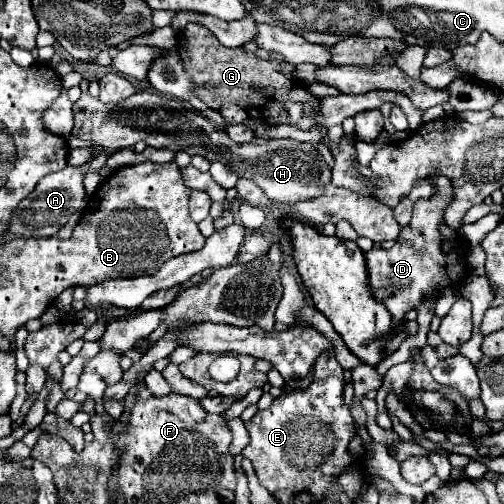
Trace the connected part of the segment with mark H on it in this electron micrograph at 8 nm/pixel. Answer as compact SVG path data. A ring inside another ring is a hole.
M84 92L74 110L74 128L72 136L80 140L94 142L108 152L120 148L132 148L136 142L146 142L152 148L184 150L190 156L200 154L208 160L220 160L230 164L238 176L252 176L256 184L264 190L268 198L282 202L296 202L302 198L314 198L320 194L320 186L330 180L330 170L320 156L320 152L310 142L298 140L252 140L248 144L236 144L228 134L210 122L208 118L194 114L194 108L188 102L170 98L164 94L138 92L120 104L104 104L98 98Z

